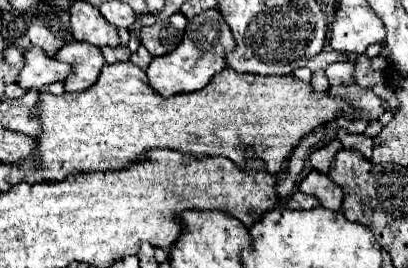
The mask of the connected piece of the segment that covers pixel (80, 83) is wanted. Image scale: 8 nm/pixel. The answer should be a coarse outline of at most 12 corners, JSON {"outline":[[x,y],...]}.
{"outline":[[71,42],[55,58],[73,66],[67,92],[83,92],[105,64],[101,50]]}

